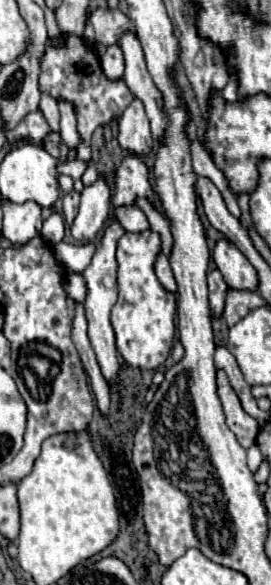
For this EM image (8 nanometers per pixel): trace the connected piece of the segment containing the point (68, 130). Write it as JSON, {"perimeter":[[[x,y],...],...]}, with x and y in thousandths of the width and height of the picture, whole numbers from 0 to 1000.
{"perimeter":[[[214,171],[214,185],[221,185],[221,232],[236,236],[236,243],[258,253],[288,250],[295,236],[288,236],[288,226],[280,226],[273,181],[251,171]]]}

